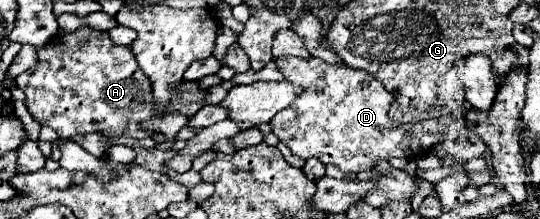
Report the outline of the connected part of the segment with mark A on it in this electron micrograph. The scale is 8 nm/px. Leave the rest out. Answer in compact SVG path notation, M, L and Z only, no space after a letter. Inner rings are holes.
M80 28L72 34L58 32L52 42L38 48L38 64L16 78L18 88L26 90L26 106L38 124L50 126L60 138L72 138L74 134L102 132L112 138L146 138L152 132L140 128L142 120L156 116L150 108L152 88L148 90L148 78L136 66L136 60L128 46L116 46L108 32Z

